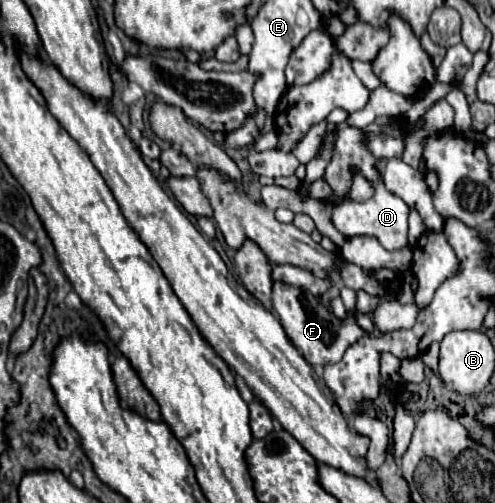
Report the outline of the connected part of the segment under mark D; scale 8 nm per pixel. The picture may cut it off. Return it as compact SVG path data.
M378 181L374 185L374 195L368 201L360 203L360 201L344 199L338 205L334 205L332 221L344 237L376 237L384 249L396 251L408 245L408 213L410 207L400 197L390 193L382 185L382 181Z

